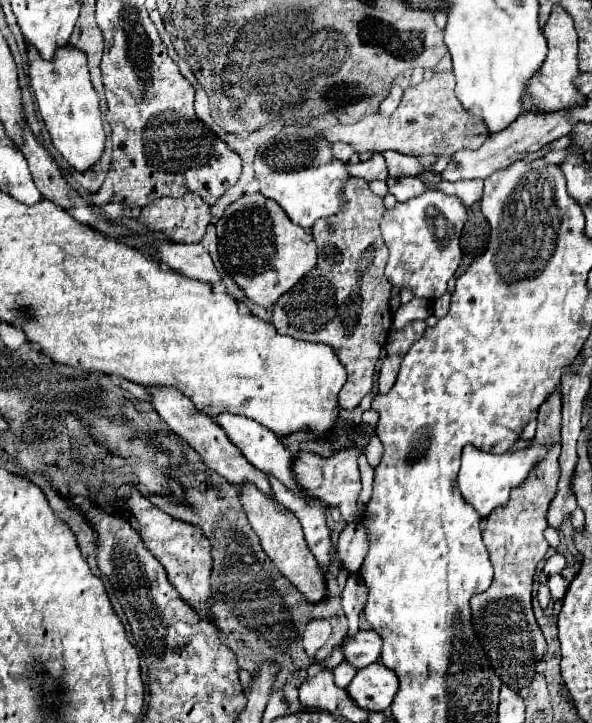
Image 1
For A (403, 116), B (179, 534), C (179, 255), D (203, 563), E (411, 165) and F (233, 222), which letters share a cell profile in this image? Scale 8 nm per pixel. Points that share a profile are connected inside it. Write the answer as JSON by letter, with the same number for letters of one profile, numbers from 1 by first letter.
{"A":1,"B":2,"C":3,"D":2,"E":4,"F":5}

